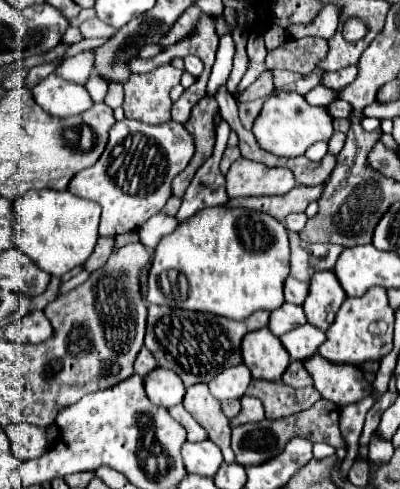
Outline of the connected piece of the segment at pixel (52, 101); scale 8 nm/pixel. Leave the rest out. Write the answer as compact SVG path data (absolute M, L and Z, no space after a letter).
M48 75L31 91L36 103L44 111L58 117L78 115L88 111L94 105L88 91L82 85L60 79L58 75Z

